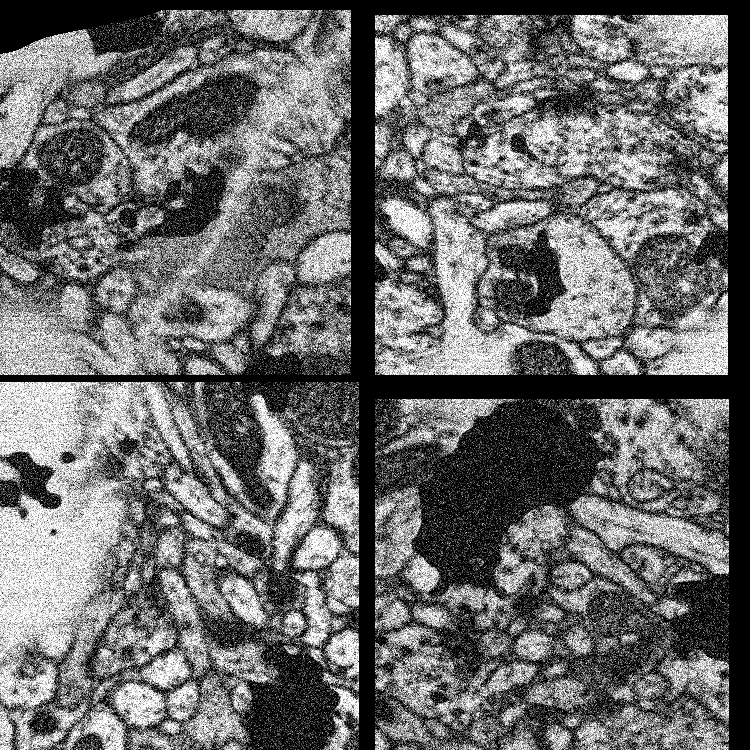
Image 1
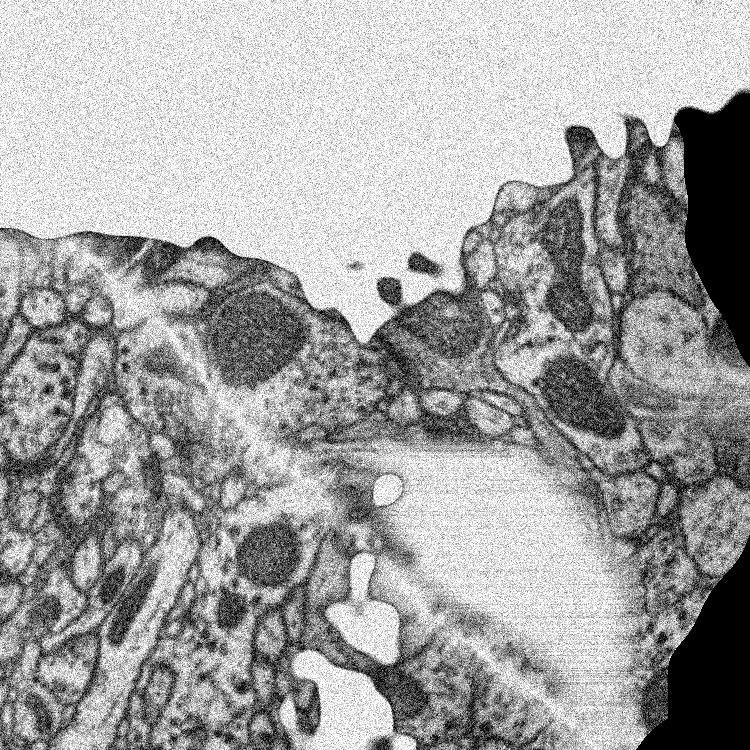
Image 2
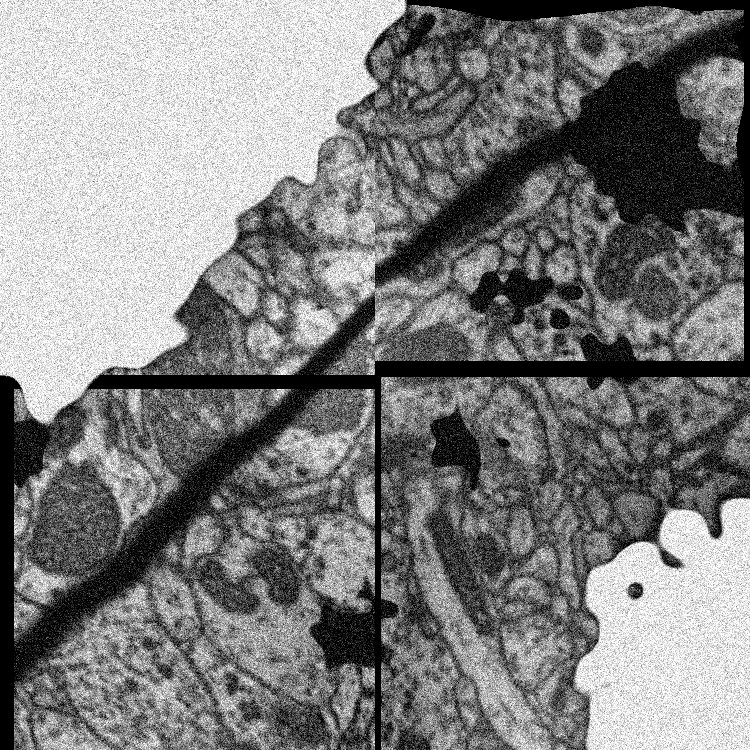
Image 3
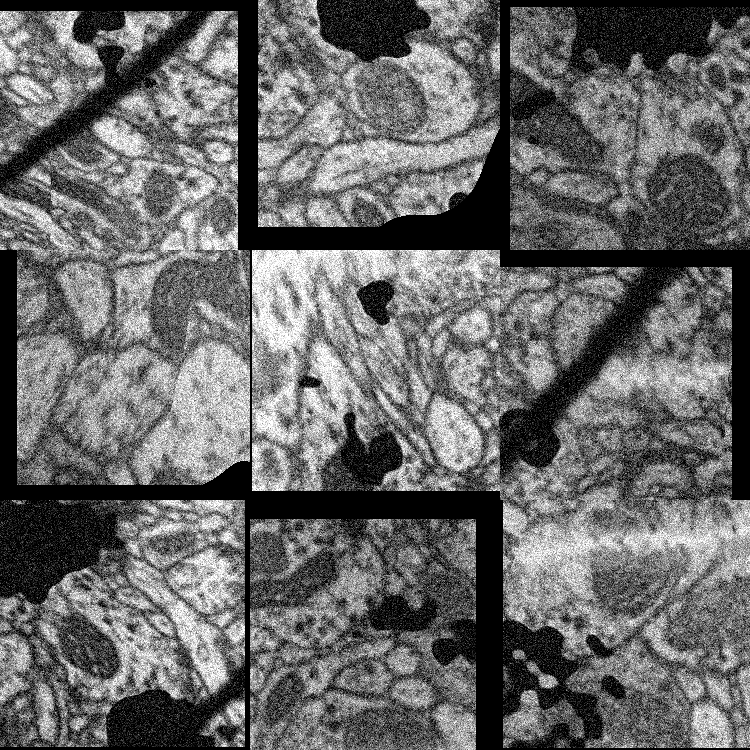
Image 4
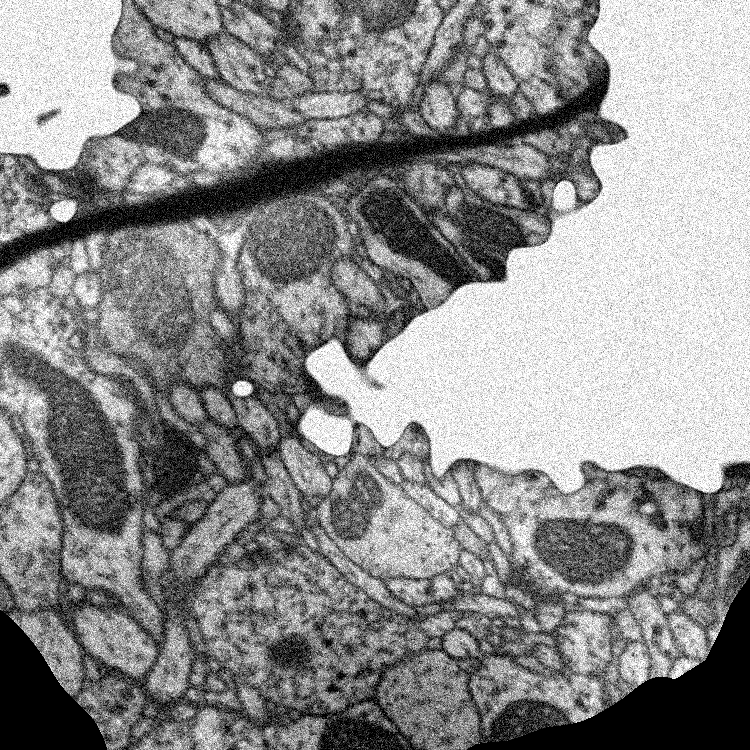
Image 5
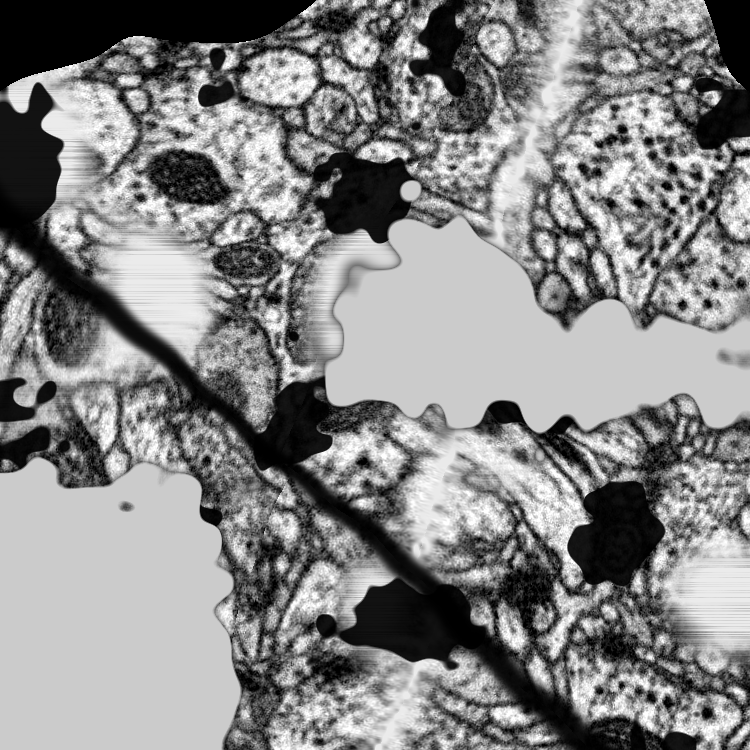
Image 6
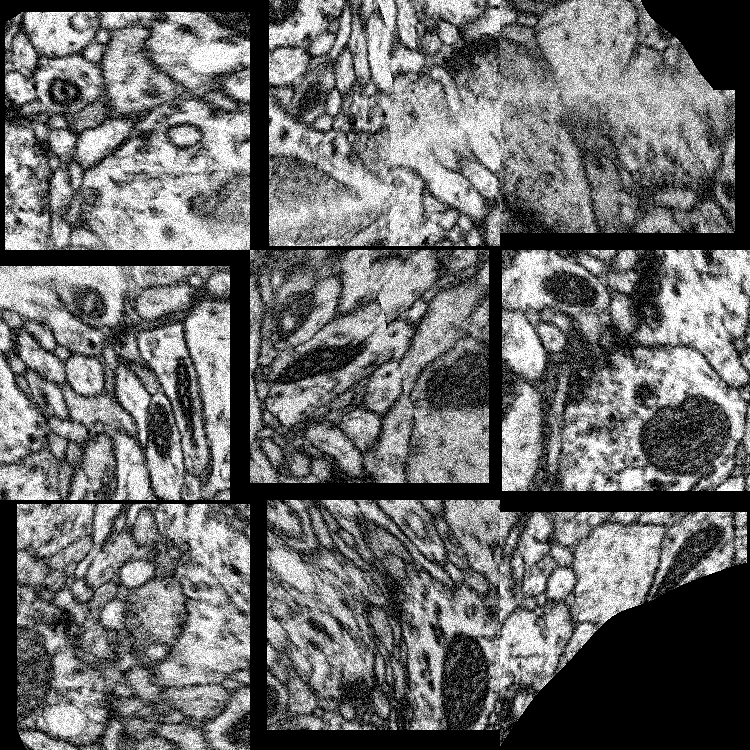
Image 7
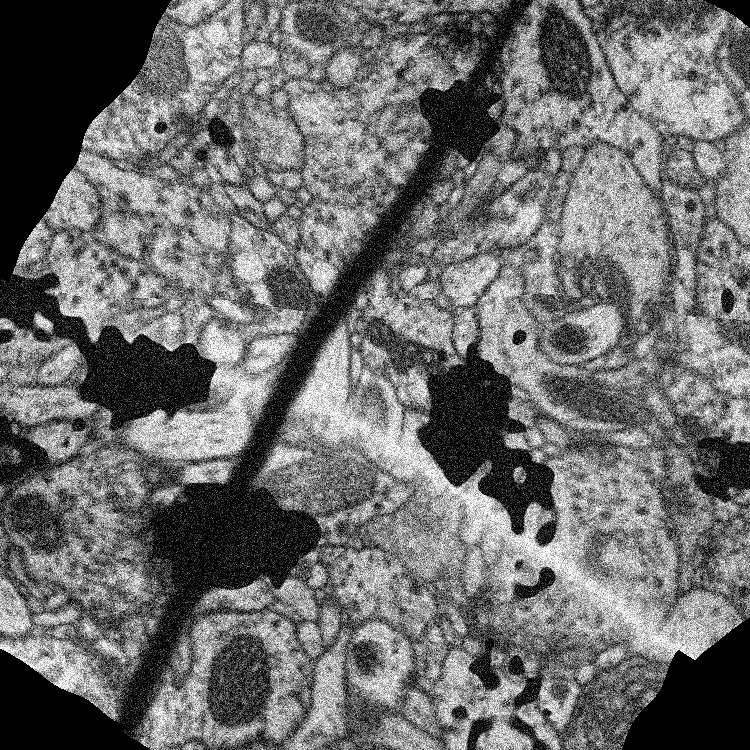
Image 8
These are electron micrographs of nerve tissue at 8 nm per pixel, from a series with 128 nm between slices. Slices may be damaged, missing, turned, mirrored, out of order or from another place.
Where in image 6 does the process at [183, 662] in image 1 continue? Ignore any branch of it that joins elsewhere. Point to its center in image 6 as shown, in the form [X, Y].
[494, 41]

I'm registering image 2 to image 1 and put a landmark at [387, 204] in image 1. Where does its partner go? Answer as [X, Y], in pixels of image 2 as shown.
[470, 412]

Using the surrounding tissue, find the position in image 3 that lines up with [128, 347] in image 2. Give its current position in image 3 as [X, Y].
[467, 327]

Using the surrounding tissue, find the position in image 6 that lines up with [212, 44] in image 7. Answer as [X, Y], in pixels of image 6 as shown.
[234, 176]

